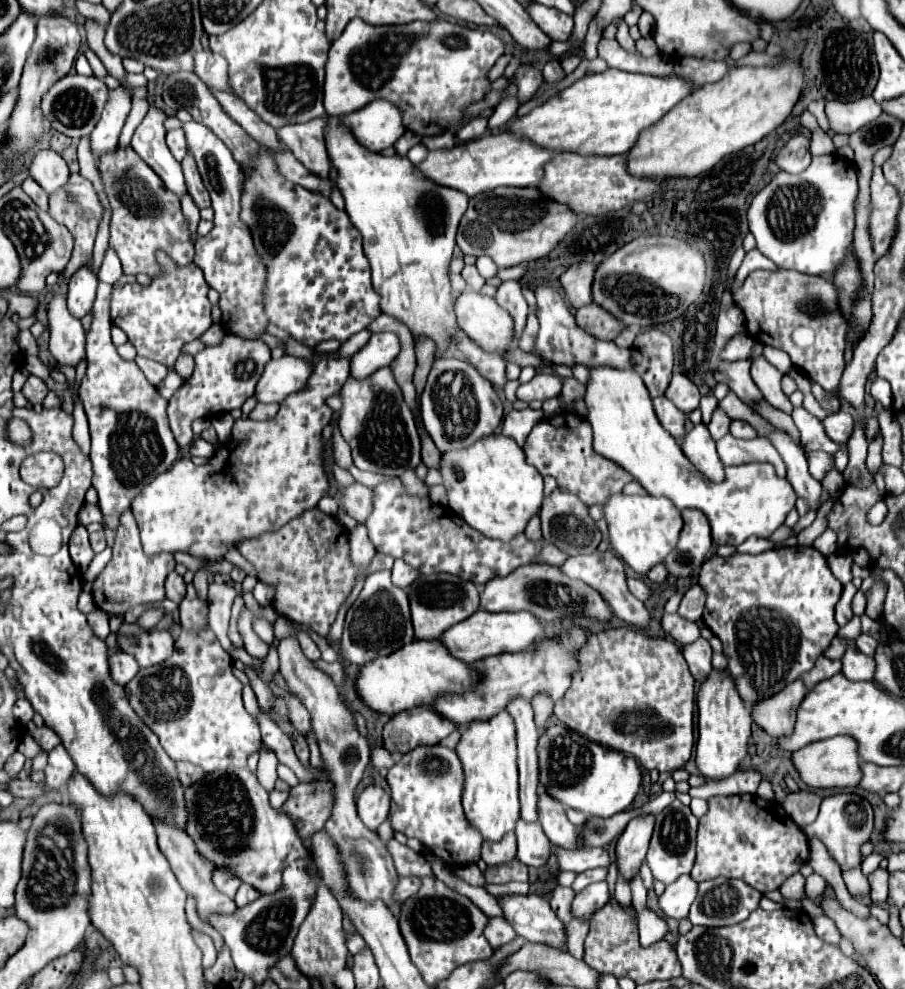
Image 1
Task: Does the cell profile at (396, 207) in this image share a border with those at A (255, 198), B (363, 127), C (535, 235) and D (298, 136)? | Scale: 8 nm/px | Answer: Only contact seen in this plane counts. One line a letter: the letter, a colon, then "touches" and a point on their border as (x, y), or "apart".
A: touches (366, 258)
B: touches (355, 138)
C: touches (458, 224)
D: touches (325, 142)

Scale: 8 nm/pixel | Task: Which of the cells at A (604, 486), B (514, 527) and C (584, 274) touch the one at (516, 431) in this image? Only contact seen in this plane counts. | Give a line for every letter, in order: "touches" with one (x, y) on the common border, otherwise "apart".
A: touches (531, 430)
B: touches (511, 438)
C: apart

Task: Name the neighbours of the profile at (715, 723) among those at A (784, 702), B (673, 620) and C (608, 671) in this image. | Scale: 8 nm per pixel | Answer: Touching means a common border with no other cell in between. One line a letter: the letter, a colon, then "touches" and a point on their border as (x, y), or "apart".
A: touches (750, 714)
B: apart
C: touches (695, 696)

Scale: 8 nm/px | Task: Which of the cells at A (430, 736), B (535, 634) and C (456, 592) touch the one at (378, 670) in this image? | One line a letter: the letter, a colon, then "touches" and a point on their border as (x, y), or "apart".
A: touches (410, 708)
B: touches (450, 653)
C: touches (425, 640)

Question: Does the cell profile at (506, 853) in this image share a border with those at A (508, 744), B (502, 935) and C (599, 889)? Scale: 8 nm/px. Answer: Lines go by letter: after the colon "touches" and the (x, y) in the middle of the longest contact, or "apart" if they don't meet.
A: touches (498, 840)
B: apart
C: apart

